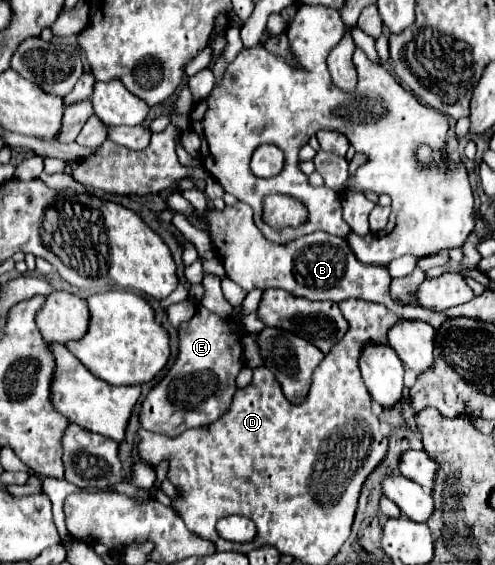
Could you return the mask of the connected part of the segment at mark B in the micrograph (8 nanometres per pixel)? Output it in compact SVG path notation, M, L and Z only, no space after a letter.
M191 188L181 192L183 198L193 206L195 214L201 216L207 224L207 234L213 244L221 252L221 262L227 270L227 276L237 282L247 292L253 288L283 288L295 296L303 296L309 300L333 300L341 302L347 298L359 298L367 302L381 302L389 306L397 314L405 314L407 319L419 319L435 328L451 320L447 314L437 314L420 307L402 306L391 300L389 296L389 282L391 276L385 268L379 266L365 266L353 258L347 242L339 236L329 236L325 232L313 232L301 236L289 244L275 244L267 240L259 228L253 224L251 210L243 202L233 206L225 206L217 210L207 204L207 198L201 190Z

